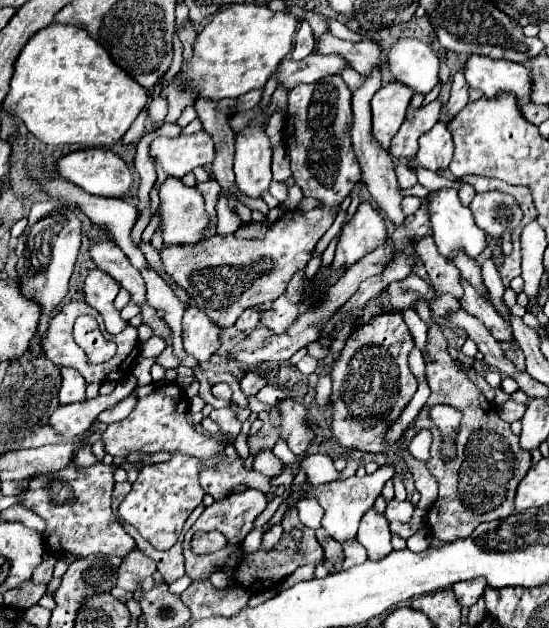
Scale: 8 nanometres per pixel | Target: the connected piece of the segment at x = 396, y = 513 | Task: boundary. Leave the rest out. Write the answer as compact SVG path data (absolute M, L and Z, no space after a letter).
M389 500L387 508L385 508L385 518L387 520L399 520L399 522L407 522L413 514L413 504L411 502L399 502L399 500Z

